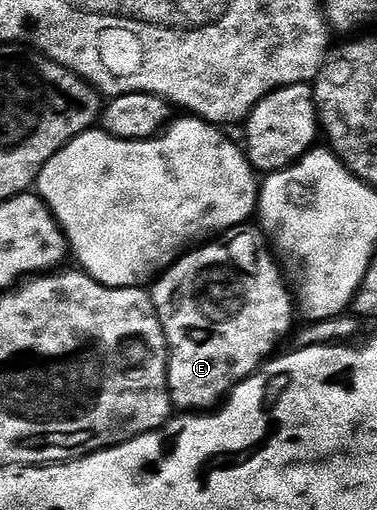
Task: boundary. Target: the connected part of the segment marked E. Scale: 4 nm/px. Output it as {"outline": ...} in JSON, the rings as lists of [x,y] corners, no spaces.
{"outline":[[[248,230],[237,231],[228,238],[233,240],[225,244],[208,242],[189,251],[151,285],[150,295],[168,343],[170,398],[181,413],[203,414],[223,405],[240,383],[264,367],[277,351],[275,348],[283,340],[285,343],[293,331],[294,297],[282,269],[274,259],[263,231],[244,231]]]}

